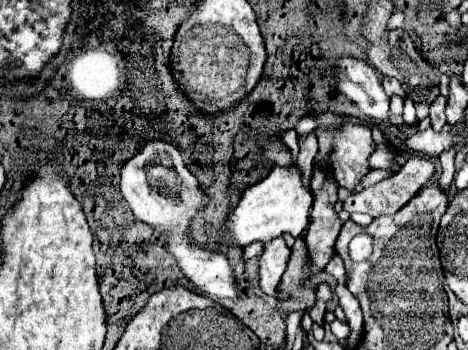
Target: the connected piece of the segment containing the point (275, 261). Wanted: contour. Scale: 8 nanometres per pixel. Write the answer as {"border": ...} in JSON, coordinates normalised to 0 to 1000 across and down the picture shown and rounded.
{"border":[[[603,677],[568,694],[556,729],[556,820],[568,843],[590,843],[590,820],[598,814],[620,746],[620,723],[624,717],[611,706]]]}

